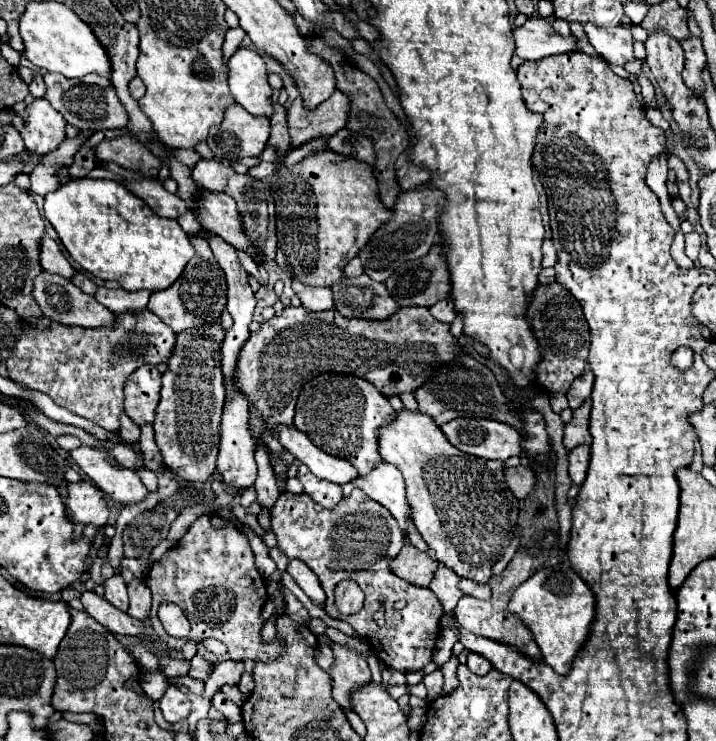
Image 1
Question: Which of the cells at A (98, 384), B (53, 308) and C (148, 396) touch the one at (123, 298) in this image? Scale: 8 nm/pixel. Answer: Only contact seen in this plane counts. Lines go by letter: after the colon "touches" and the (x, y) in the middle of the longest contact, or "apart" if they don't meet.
A: touches (130, 311)
B: touches (103, 305)
C: apart

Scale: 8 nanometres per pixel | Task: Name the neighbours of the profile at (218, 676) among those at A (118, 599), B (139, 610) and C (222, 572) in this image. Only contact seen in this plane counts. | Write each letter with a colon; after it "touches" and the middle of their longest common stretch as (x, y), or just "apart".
A: apart
B: apart
C: touches (229, 659)

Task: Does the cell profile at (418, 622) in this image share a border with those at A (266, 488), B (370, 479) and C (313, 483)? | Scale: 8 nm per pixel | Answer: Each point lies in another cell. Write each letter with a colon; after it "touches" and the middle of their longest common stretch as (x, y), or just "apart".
A: touches (275, 502)
B: touches (383, 507)
C: touches (319, 504)

